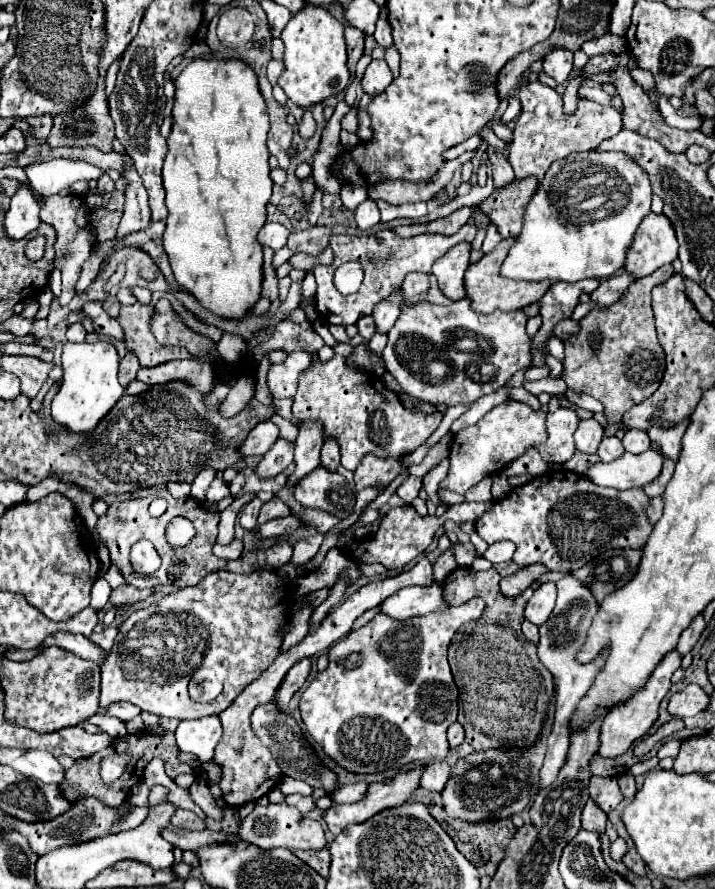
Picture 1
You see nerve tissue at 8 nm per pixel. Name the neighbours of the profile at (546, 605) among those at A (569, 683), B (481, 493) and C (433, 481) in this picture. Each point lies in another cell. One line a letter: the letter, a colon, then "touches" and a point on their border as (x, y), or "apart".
A: touches (554, 604)
B: apart
C: apart

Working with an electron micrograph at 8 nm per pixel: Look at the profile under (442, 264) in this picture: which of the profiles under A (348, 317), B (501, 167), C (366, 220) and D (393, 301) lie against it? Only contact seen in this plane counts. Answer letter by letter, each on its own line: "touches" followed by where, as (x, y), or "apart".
A: touches (448, 250)
B: apart
C: apart
D: apart

